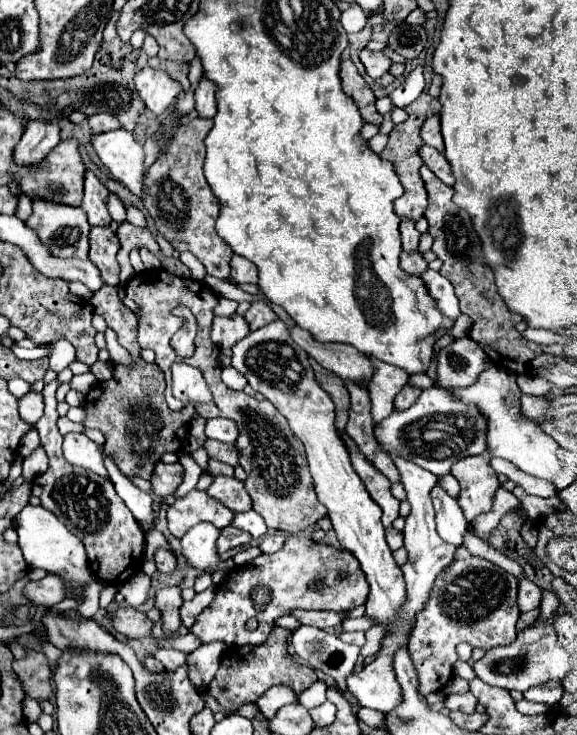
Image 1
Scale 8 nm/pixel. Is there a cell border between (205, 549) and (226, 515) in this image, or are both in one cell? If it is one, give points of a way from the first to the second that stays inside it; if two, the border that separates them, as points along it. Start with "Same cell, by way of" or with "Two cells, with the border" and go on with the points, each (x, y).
Two cells, with the border (181, 539), (191, 528), (193, 528), (193, 526), (196, 526), (201, 522), (210, 522), (212, 525), (215, 525), (218, 529), (220, 529)

